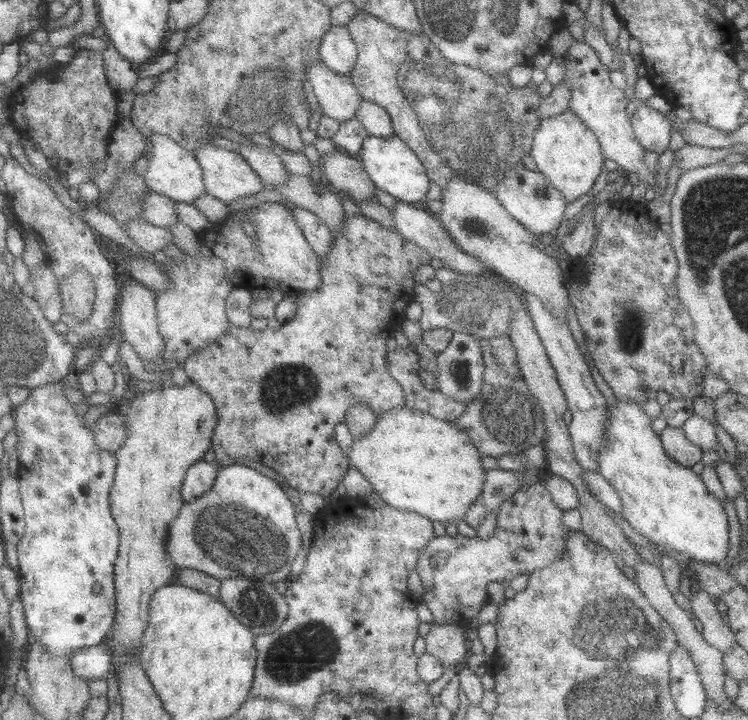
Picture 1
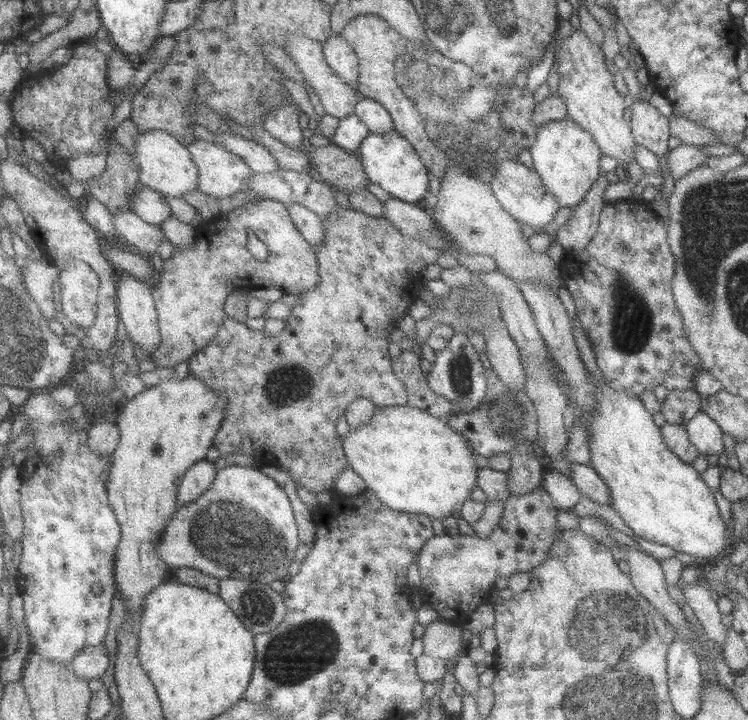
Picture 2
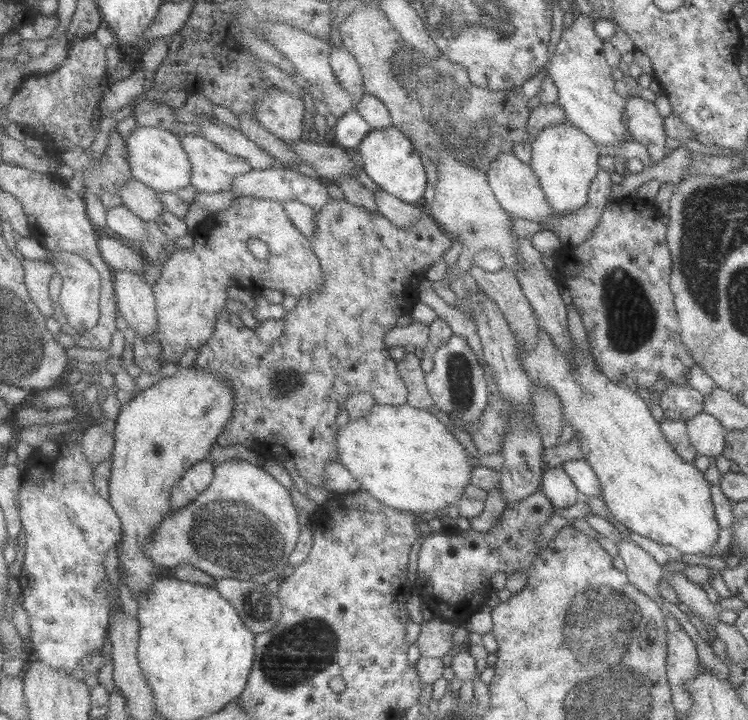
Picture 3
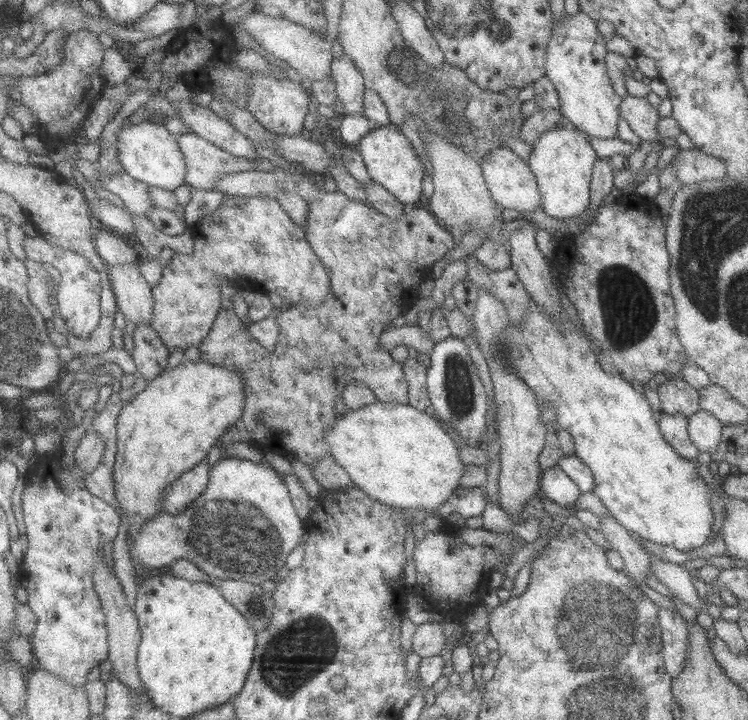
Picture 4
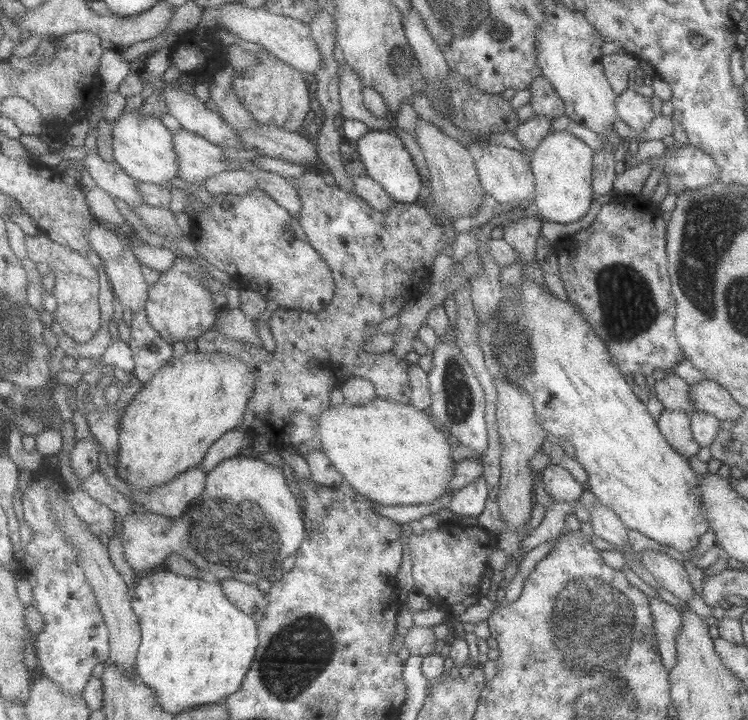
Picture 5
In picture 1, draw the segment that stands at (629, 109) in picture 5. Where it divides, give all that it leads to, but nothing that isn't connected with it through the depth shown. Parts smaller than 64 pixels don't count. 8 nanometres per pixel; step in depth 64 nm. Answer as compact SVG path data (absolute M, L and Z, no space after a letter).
M639 103L631 118L636 140L646 150L662 153L669 149L673 125L664 113Z

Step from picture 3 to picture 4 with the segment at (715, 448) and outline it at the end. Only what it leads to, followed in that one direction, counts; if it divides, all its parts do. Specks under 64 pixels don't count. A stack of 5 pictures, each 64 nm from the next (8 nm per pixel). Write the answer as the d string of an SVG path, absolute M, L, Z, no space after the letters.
M698 410L688 420L690 440L700 449L700 453L712 454L716 451L723 432L724 425L722 422L704 410Z

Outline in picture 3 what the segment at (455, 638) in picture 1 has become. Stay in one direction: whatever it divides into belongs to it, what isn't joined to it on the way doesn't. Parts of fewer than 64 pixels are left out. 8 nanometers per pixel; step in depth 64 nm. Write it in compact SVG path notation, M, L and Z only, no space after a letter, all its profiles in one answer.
M432 618L422 624L422 631L418 641L422 646L423 656L444 658L450 654L454 644L455 627L448 622Z

